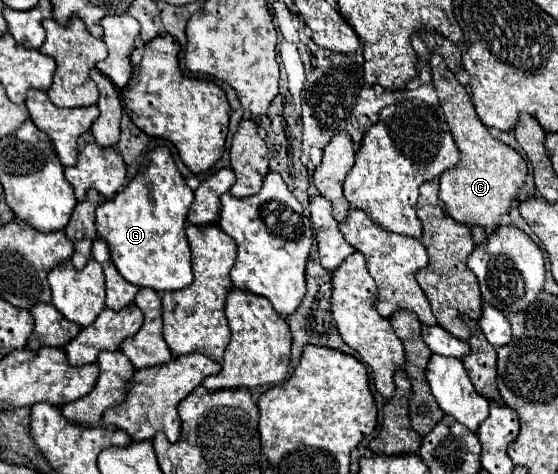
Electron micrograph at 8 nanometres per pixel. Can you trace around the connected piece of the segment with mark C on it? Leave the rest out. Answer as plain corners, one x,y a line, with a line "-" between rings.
433,53
429,57
429,67
433,87
439,95
439,105
443,107
453,141
459,149
459,167
443,171
439,177
439,199
445,203
447,213
455,221
465,225
481,225
487,231
493,231
501,223
501,217
509,213
511,201
517,195
519,187
523,187
527,163
513,147
495,139
481,123
467,89
455,79
453,71
447,67
441,55

